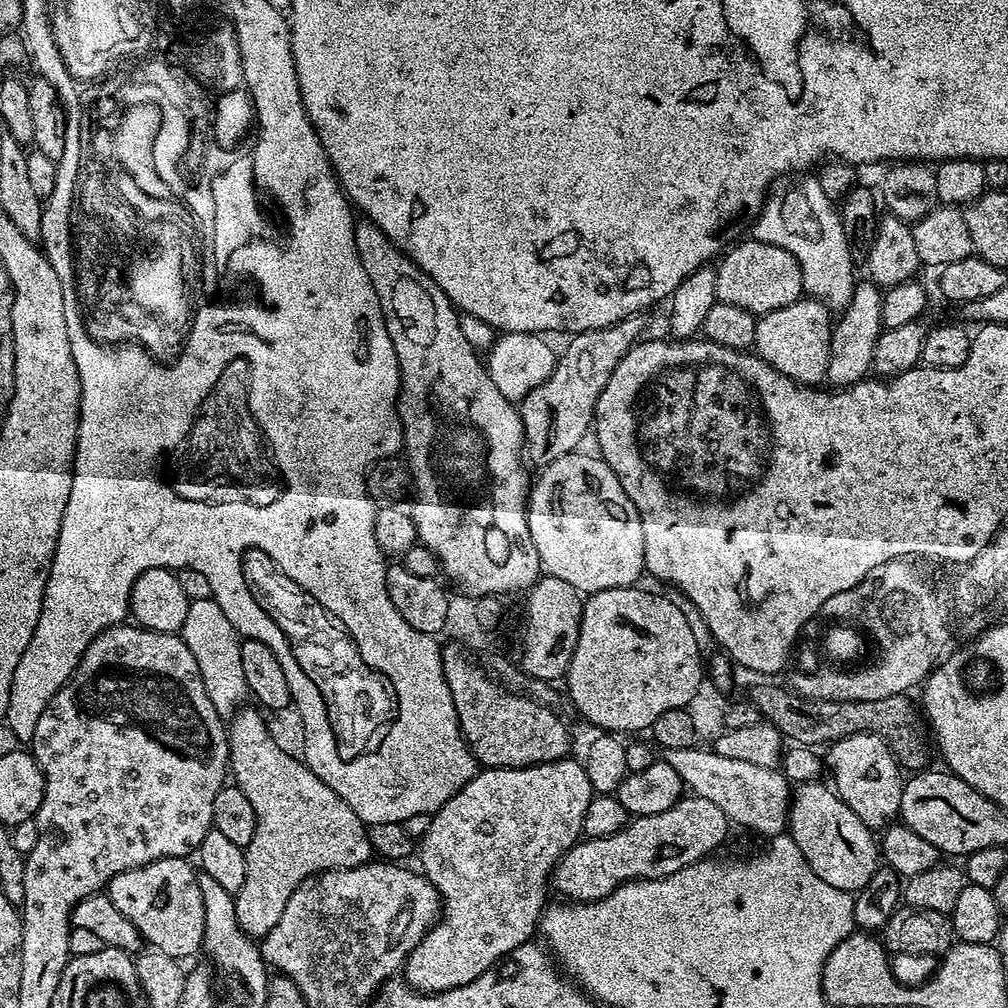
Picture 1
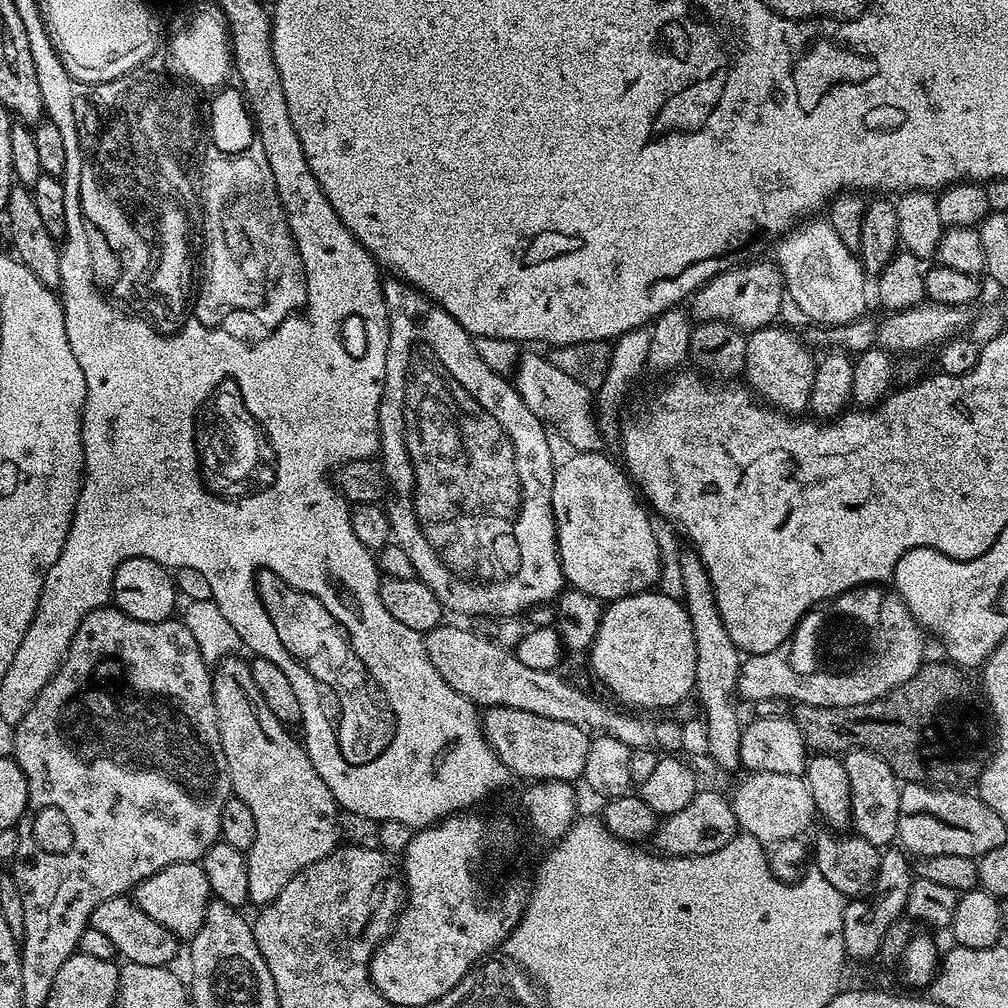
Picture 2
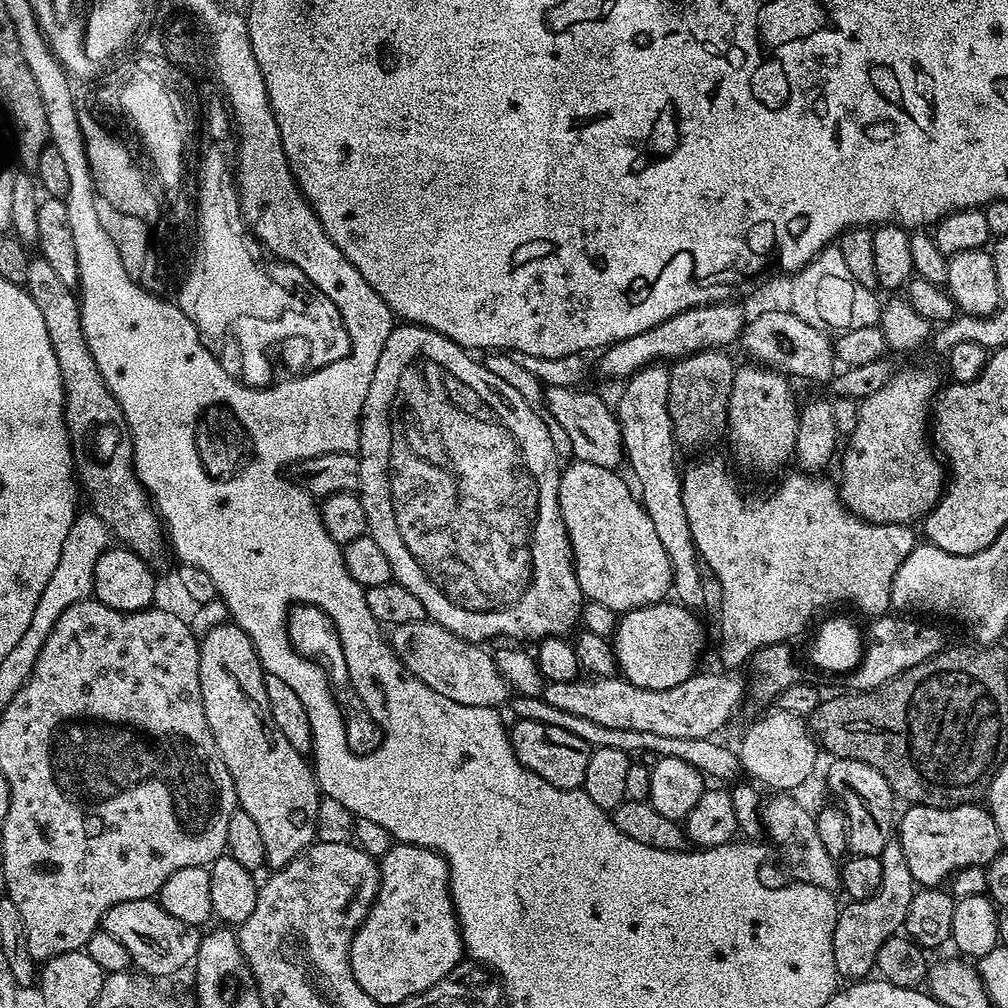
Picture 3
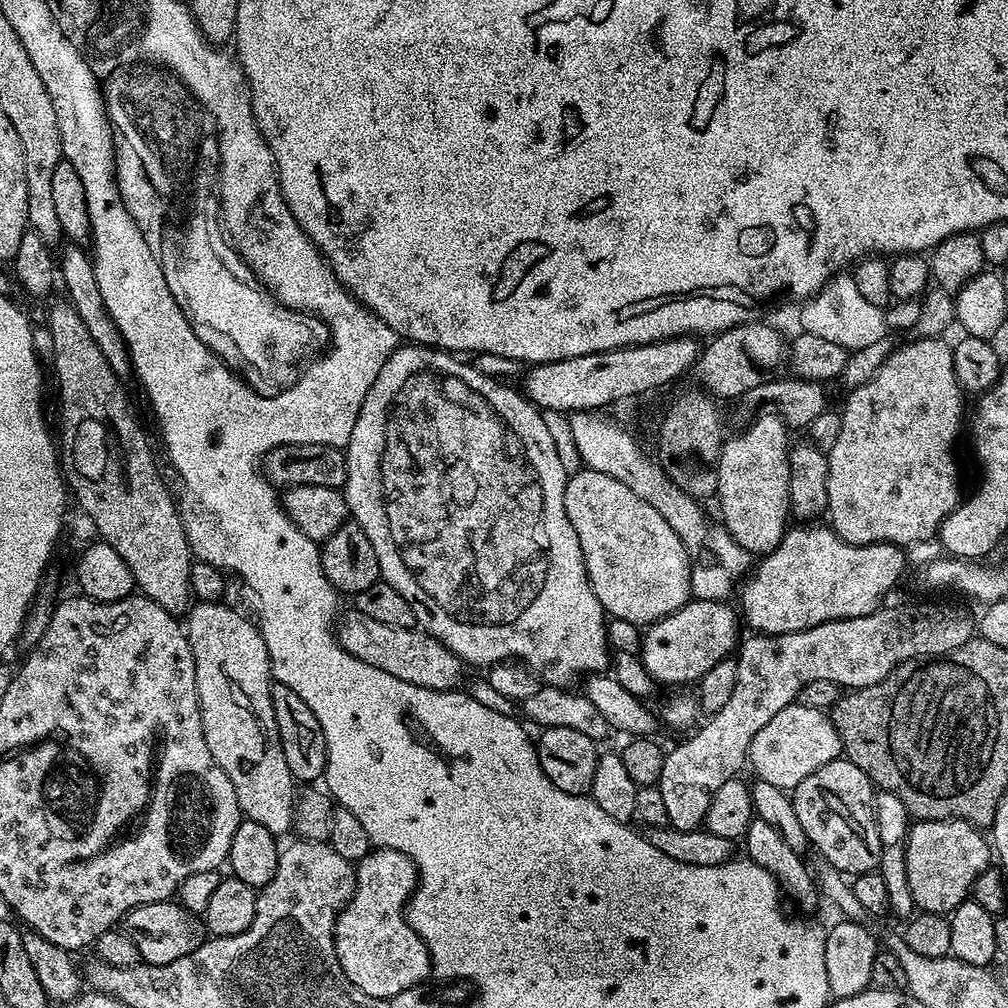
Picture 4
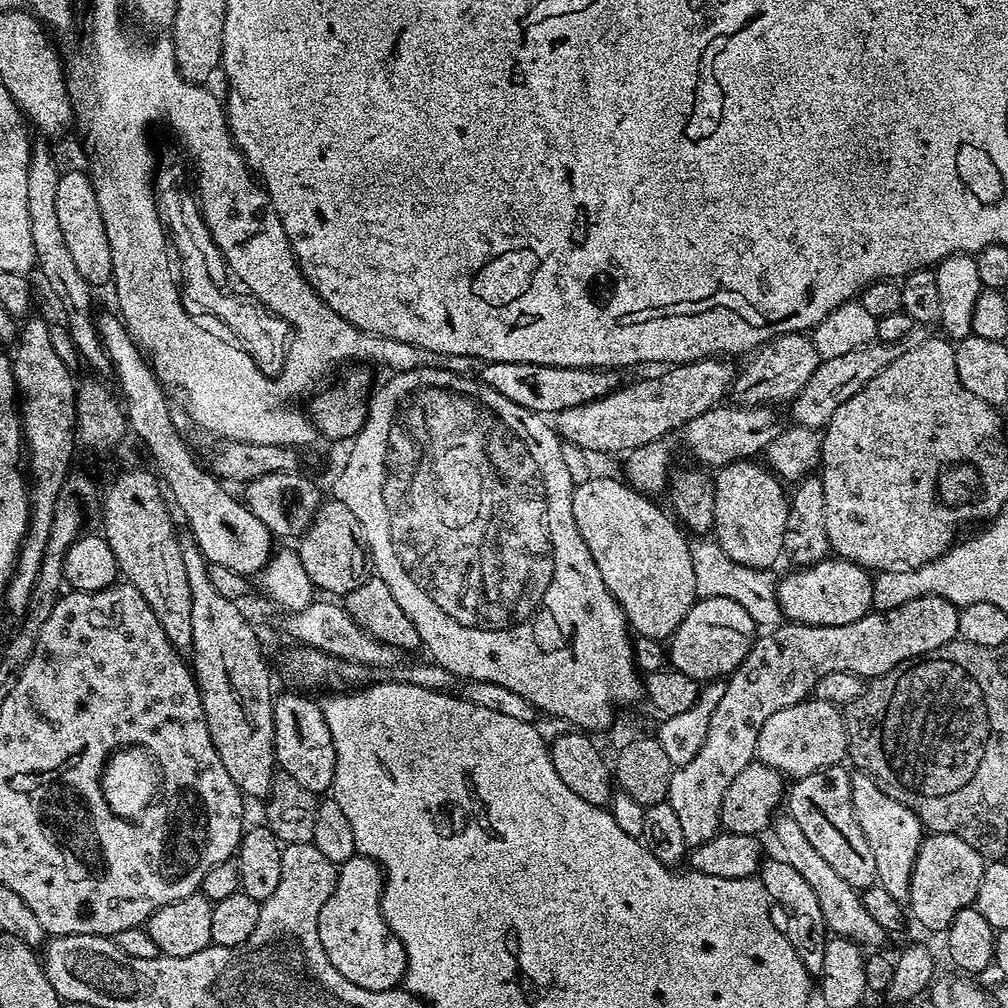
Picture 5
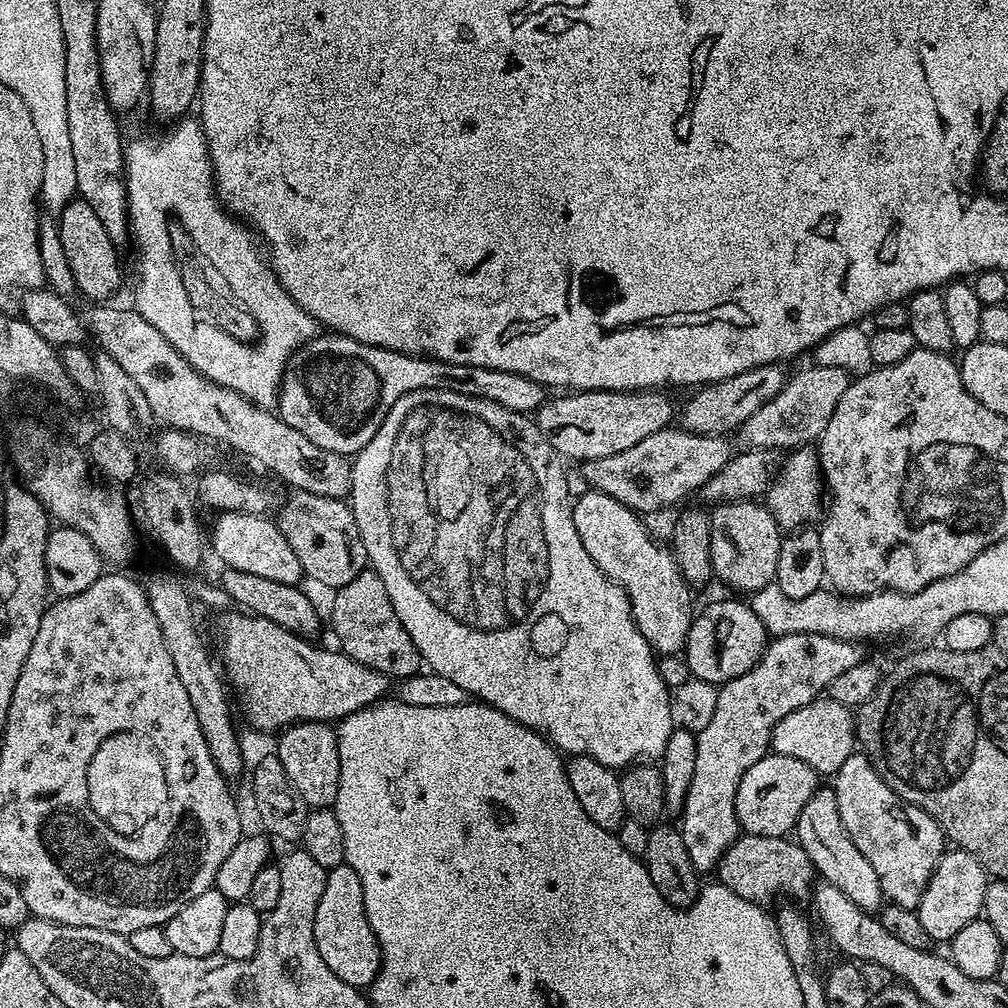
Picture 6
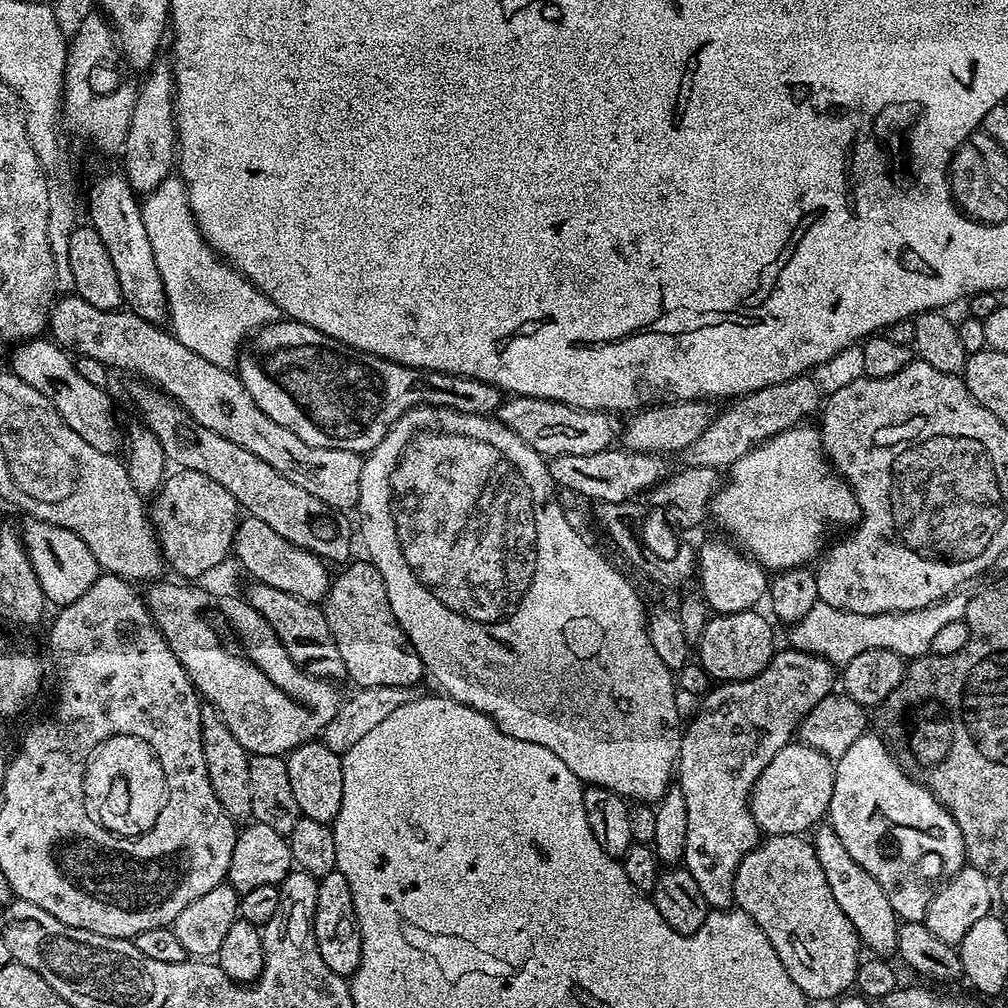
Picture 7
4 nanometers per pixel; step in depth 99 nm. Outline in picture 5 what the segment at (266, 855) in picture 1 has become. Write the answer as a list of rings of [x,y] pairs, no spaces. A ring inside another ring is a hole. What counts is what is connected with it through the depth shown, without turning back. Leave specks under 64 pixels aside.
[[[191,532],[179,533],[182,563],[186,566],[186,578],[190,578],[190,598],[194,602],[192,619],[194,638],[190,649],[190,667],[200,687],[202,706],[206,714],[206,722],[210,730],[210,738],[214,742],[214,750],[218,758],[222,758],[222,766],[226,766],[226,774],[234,778],[245,797],[267,797],[272,788],[272,780],[276,777],[276,748],[274,742],[274,718],[272,717],[272,672],[264,661],[264,652],[260,649],[260,640],[256,637],[257,629],[238,614],[234,600],[222,598],[208,577],[208,561],[200,552],[200,547],[192,539]]]

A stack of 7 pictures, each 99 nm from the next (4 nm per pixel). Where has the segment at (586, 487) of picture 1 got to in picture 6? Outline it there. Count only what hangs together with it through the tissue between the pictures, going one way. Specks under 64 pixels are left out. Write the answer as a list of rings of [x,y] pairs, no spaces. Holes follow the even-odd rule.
[[[584,490],[580,497],[575,497],[572,517],[574,530],[578,530],[582,546],[586,546],[586,554],[594,558],[604,576],[628,595],[634,622],[653,653],[660,656],[683,653],[694,619],[694,592],[680,573],[673,549],[663,548],[658,541],[652,540],[647,526],[640,521],[643,519],[618,502],[618,498],[610,498],[610,494]]]

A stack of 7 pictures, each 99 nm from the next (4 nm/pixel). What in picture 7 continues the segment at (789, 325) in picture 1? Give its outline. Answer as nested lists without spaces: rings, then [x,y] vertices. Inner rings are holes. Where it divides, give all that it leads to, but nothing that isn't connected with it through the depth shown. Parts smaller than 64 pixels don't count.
[[[731,539],[708,540],[698,548],[698,589],[713,613],[725,616],[750,612],[757,607],[760,595],[765,595],[770,576],[760,561],[741,550]]]

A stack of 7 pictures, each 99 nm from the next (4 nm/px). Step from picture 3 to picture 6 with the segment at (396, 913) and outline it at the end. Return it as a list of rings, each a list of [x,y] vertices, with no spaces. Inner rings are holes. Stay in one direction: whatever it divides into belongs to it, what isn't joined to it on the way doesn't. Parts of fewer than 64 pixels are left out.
[[[346,863],[327,869],[327,873],[326,890],[322,890],[318,910],[314,910],[314,942],[318,946],[318,954],[322,954],[322,962],[326,962],[326,966],[330,966],[330,970],[334,970],[334,974],[338,974],[342,982],[364,990],[376,980],[376,975],[380,972],[380,947],[366,918],[366,906],[362,902],[362,882]]]

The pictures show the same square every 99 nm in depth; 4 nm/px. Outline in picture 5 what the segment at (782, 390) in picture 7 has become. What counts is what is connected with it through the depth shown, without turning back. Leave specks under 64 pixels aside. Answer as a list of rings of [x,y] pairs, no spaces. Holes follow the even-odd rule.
[[[914,326],[910,334],[906,334],[898,342],[886,342],[885,344],[873,342],[858,350],[850,350],[850,354],[842,354],[839,358],[821,360],[818,370],[814,370],[814,375],[810,377],[810,382],[806,382],[806,386],[802,386],[800,393],[790,402],[791,423],[801,428],[823,430],[830,422],[830,418],[834,418],[834,410],[838,410],[838,406],[842,406],[846,398],[858,394],[858,390],[862,390],[862,386],[870,382],[870,378],[882,374],[882,370],[886,370],[890,362],[898,362],[902,354],[910,354],[910,350],[922,346],[922,342],[929,339],[930,332],[927,327]]]

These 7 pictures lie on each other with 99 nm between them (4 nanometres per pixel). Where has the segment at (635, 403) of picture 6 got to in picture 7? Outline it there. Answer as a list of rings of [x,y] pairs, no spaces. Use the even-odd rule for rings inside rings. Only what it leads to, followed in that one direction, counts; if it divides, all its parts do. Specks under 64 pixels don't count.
[[[512,396],[505,399],[494,413],[495,419],[506,425],[526,446],[539,452],[545,458],[562,454],[598,454],[613,447],[614,439],[622,432],[622,420],[611,412],[591,412],[581,408],[571,408],[553,400]]]

